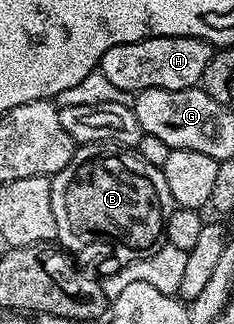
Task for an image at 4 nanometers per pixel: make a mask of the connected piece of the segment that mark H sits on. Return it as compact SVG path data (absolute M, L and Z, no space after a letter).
M149 36L147 40L112 46L104 54L100 71L112 86L135 94L159 88L160 90L184 90L193 88L201 81L204 66L208 66L212 46L195 36Z

